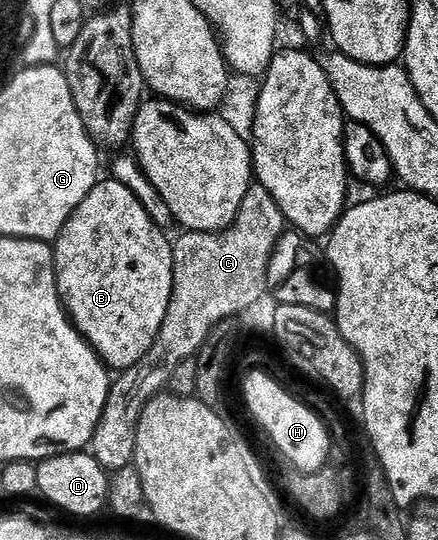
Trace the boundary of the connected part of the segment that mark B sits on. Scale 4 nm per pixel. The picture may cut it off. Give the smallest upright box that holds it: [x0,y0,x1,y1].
[52,178,173,370]

